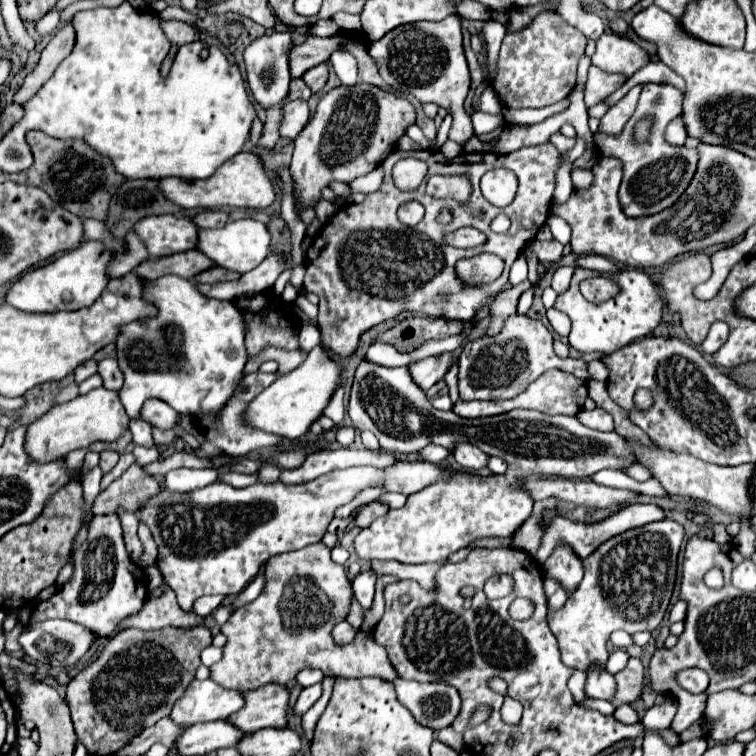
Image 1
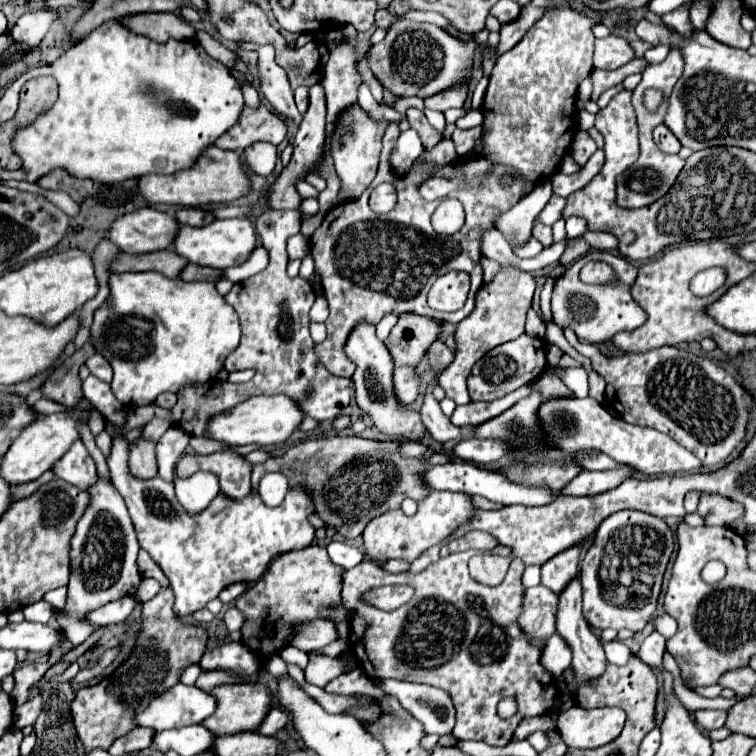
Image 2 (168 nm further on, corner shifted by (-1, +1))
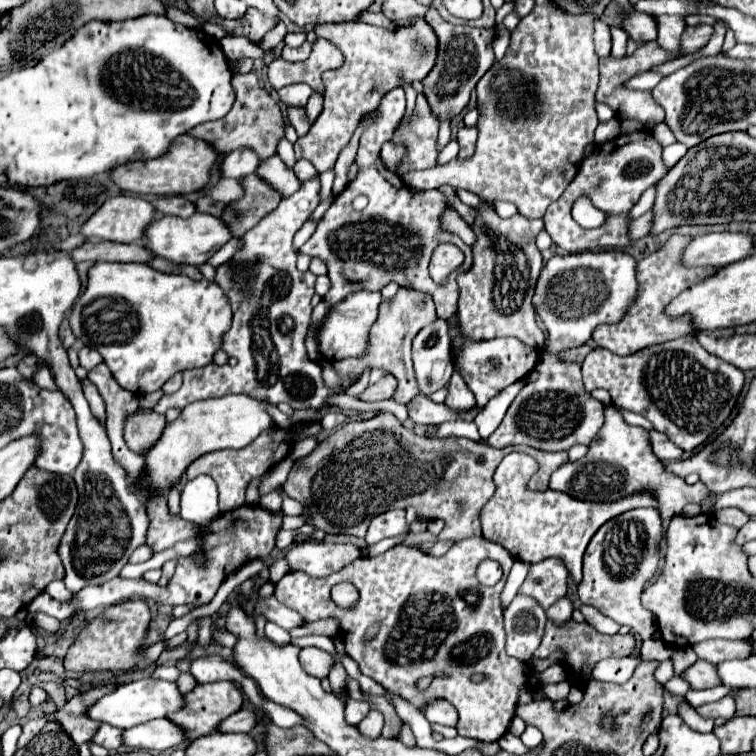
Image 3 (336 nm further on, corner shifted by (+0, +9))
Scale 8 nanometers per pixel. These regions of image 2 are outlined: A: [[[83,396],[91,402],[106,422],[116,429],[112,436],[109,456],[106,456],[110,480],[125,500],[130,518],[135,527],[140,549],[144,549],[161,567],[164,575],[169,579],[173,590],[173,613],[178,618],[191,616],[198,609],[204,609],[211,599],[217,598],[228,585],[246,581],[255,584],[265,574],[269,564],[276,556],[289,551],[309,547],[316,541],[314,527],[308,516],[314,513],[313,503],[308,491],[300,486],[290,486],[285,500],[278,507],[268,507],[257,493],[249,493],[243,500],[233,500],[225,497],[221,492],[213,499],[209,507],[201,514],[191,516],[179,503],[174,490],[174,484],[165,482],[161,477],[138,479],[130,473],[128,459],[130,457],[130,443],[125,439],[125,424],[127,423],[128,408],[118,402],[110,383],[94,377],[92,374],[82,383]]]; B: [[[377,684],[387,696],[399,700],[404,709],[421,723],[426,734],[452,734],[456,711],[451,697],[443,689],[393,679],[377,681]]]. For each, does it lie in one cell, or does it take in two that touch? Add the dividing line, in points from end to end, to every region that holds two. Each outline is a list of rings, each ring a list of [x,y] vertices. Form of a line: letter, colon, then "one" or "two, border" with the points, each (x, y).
A: one
B: one

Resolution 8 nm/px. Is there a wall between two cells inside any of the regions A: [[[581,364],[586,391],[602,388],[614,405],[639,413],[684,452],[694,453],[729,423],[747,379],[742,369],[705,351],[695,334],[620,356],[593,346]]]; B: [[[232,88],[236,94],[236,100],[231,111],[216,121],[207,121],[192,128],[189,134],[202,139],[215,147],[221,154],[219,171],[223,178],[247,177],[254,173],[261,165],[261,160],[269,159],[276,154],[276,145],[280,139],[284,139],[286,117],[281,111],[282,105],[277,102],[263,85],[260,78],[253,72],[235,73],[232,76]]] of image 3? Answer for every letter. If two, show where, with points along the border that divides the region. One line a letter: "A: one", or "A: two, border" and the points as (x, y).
A: one
B: two, border (222, 157), (228, 151), (243, 146), (250, 147), (261, 159)

